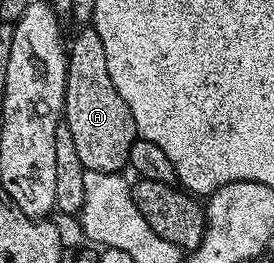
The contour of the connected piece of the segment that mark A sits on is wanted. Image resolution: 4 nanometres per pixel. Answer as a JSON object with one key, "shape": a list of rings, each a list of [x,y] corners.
{"shape":[[[92,26],[82,27],[80,31],[67,56],[63,120],[75,138],[82,169],[120,173],[128,165],[131,146],[139,139],[135,118],[131,118],[123,94],[115,90],[115,82],[111,82],[111,74],[107,74],[107,54],[103,54],[99,34]]]}

